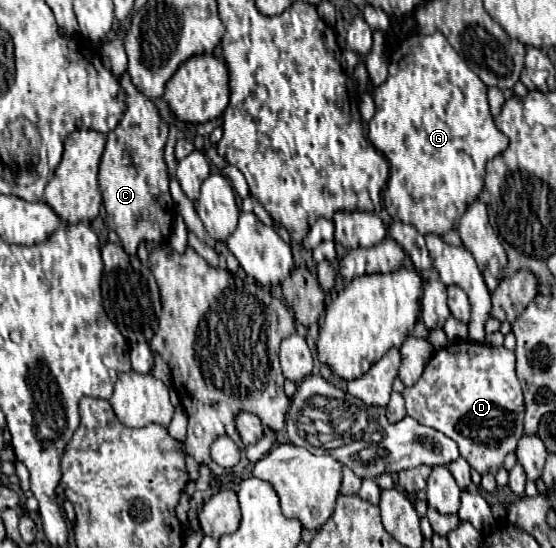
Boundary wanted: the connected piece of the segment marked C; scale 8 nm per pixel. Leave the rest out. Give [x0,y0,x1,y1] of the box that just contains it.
[99,74,173,254]

